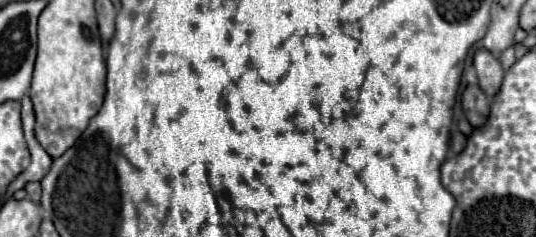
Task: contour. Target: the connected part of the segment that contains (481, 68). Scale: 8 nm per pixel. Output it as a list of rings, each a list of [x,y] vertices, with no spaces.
[[[480,49],[474,55],[474,67],[476,67],[476,73],[478,73],[480,89],[492,101],[496,97],[500,85],[502,85],[502,79],[504,79],[504,69],[502,69],[500,61],[490,51]]]

